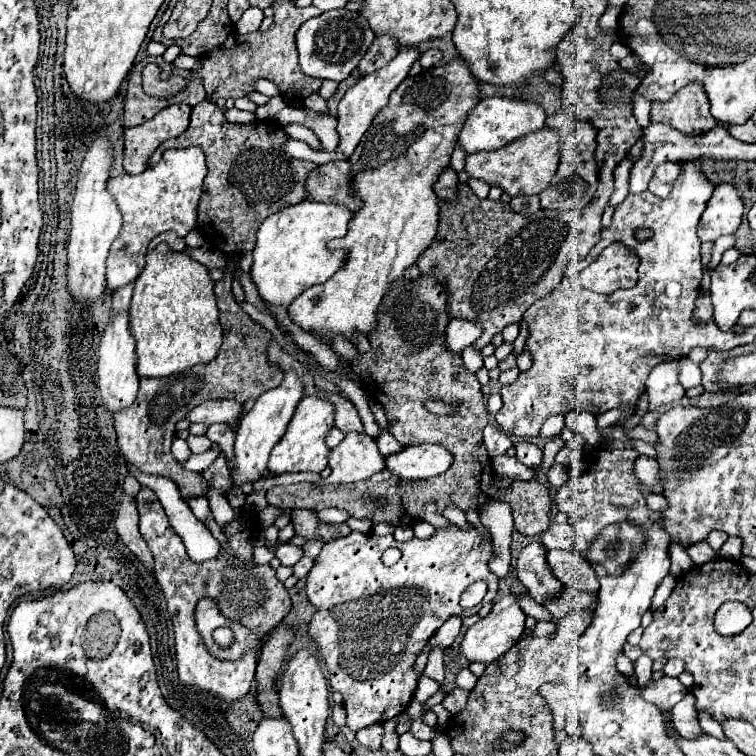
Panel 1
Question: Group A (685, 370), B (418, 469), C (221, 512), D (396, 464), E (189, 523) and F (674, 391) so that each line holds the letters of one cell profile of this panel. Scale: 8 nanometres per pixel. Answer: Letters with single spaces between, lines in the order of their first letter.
A
B D
C
E
F

